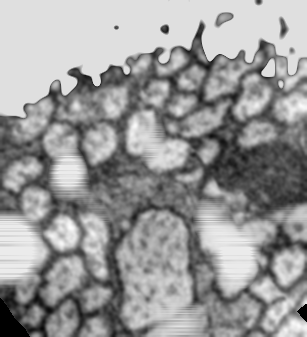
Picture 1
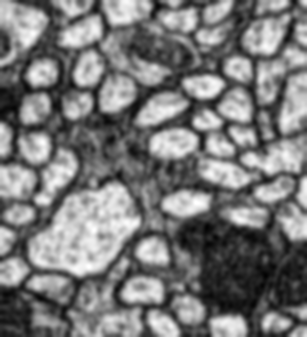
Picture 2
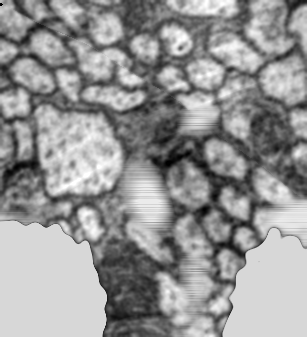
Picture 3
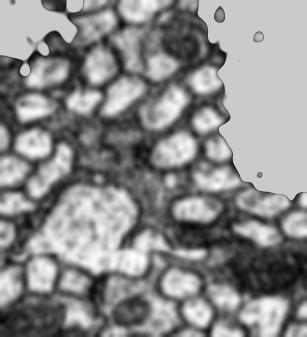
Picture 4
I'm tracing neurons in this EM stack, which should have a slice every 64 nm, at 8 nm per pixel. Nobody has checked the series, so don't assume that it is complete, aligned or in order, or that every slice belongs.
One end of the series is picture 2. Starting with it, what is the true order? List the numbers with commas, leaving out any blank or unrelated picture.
2, 1, 3, 4

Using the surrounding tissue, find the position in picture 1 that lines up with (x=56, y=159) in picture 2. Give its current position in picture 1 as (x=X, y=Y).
(x=80, y=233)

